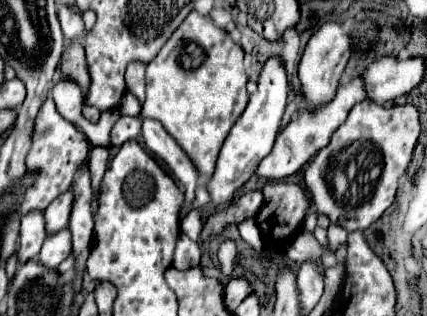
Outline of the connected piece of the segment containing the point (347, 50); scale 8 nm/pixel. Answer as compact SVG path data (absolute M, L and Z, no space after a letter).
M325 21L319 25L319 29L313 31L303 57L299 61L299 79L301 79L301 93L307 99L307 107L313 109L317 103L327 103L335 97L335 87L339 85L339 79L343 75L343 69L351 55L351 39L343 31L339 21Z

